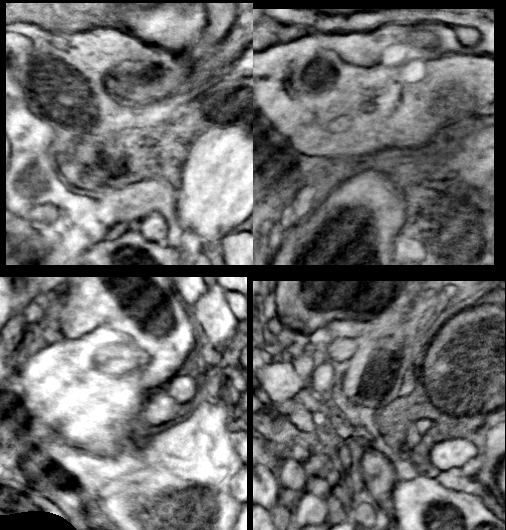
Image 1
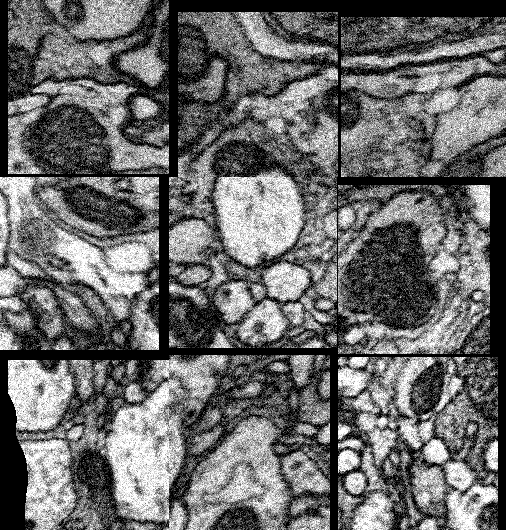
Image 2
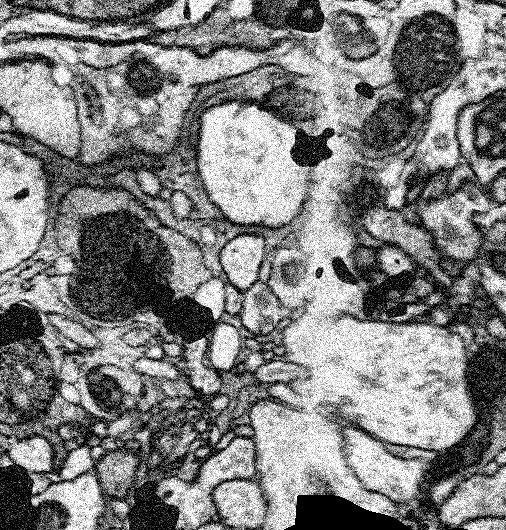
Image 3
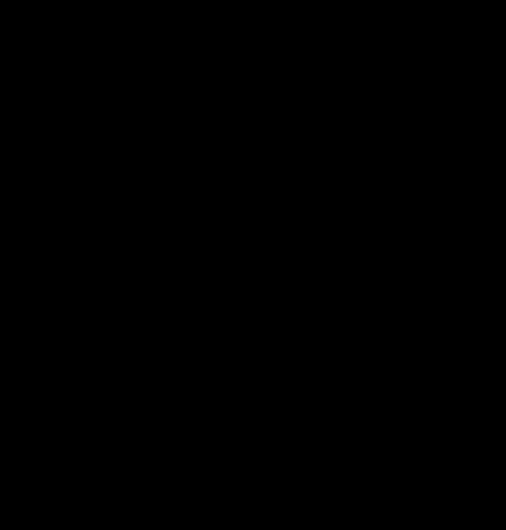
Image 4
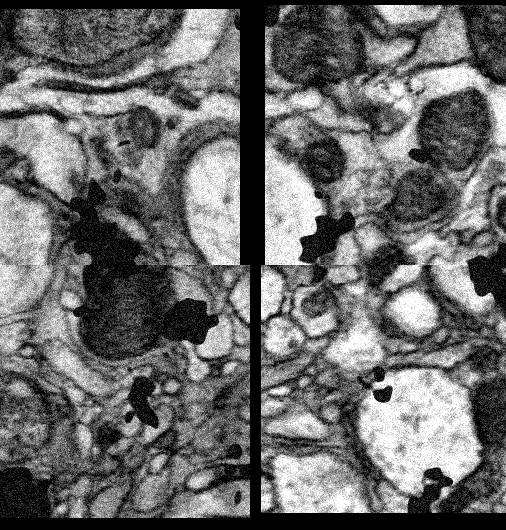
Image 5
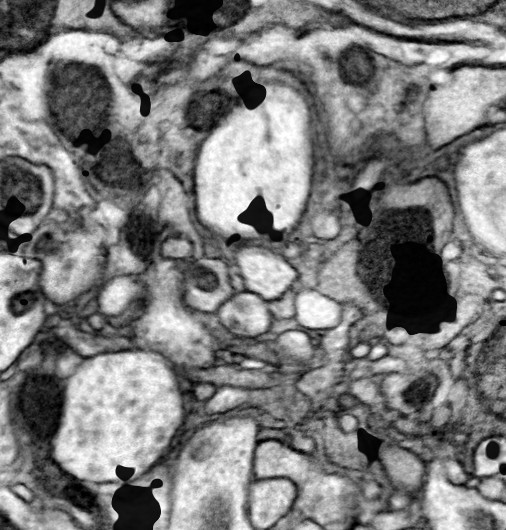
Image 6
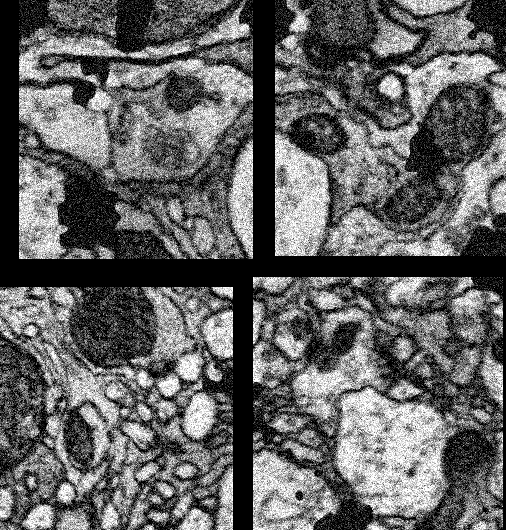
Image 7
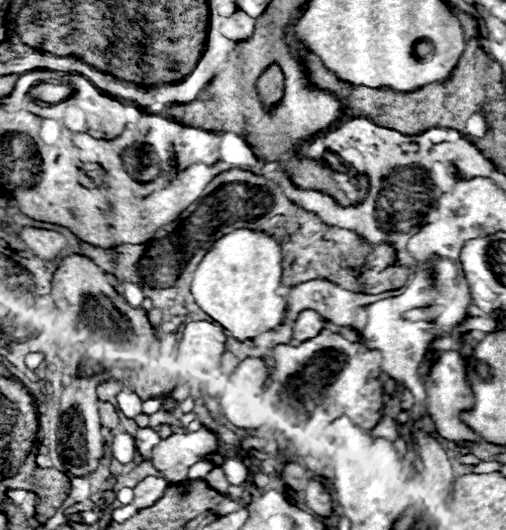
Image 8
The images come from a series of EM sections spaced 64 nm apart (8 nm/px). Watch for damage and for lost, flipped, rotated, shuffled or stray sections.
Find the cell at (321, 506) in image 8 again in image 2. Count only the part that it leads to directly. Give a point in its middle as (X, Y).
(200, 444)

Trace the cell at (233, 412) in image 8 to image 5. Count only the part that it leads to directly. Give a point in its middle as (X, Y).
(284, 337)

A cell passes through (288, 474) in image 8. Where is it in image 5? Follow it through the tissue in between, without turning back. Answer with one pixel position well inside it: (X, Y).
(332, 413)

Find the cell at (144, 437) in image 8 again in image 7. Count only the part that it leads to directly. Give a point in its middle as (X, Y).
(147, 415)

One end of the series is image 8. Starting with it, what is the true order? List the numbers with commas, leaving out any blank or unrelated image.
8, 1, 2, 7, 3, 6, 5

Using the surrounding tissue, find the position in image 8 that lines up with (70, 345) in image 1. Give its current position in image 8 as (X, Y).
(367, 437)

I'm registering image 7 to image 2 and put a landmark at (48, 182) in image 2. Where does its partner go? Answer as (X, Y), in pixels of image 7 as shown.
(447, 179)

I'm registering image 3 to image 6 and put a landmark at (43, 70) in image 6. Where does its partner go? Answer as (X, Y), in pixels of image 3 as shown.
(462, 15)

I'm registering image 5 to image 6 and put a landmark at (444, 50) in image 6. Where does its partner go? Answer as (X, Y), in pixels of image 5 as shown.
(65, 97)

